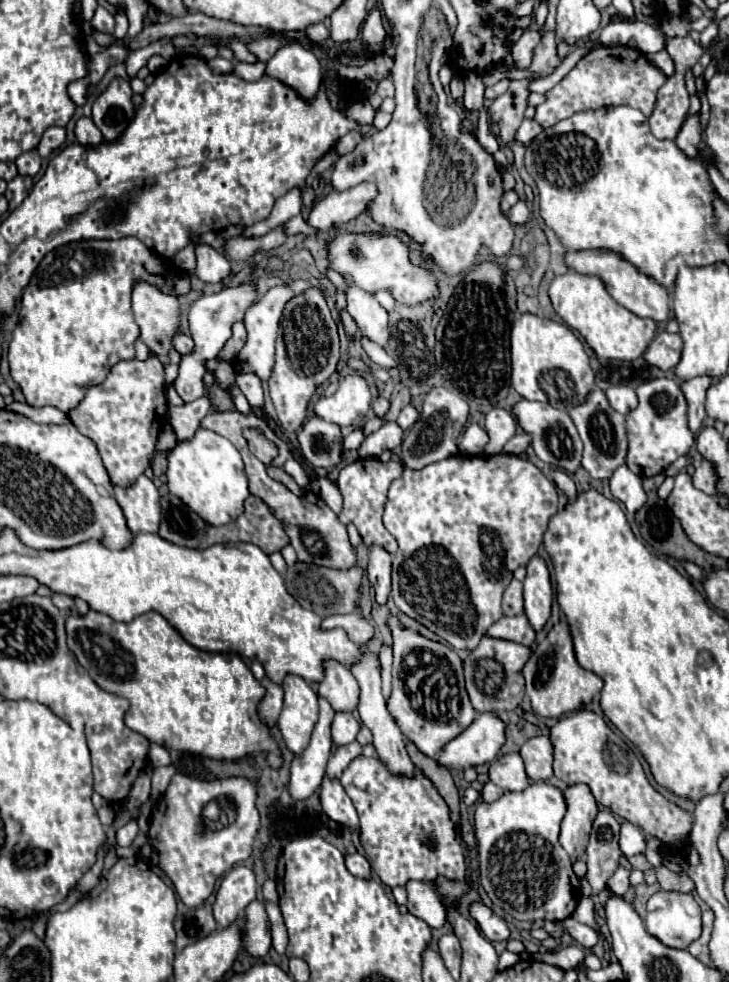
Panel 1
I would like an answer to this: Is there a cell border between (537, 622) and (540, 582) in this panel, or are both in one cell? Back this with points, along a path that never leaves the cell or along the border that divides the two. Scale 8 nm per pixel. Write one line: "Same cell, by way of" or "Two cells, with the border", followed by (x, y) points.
Same cell, by way of (535, 613), (531, 588)

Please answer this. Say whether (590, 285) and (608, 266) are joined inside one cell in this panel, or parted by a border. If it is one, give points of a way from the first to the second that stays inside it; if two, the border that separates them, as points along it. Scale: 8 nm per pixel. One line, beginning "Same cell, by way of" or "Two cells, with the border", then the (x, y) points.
Two cells, with the border (570, 270), (600, 277), (605, 282), (611, 297), (619, 305), (629, 309), (631, 313), (639, 317), (653, 319), (653, 321), (659, 324)

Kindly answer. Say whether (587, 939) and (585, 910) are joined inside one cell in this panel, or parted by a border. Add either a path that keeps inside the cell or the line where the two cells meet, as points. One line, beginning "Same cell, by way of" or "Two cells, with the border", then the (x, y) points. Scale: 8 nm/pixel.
Two cells, with the border (572, 916), (575, 921), (590, 925), (600, 933)

